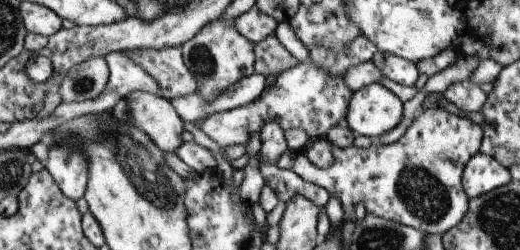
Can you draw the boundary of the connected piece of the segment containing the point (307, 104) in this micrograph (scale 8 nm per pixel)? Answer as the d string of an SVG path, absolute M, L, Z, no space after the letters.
M310 61L298 62L292 68L282 71L275 78L273 85L263 88L253 101L211 114L197 126L211 141L215 141L219 148L243 146L249 140L249 135L259 133L262 125L268 121L274 121L282 130L302 129L311 140L316 140L325 138L329 129L343 121L350 95L350 89L342 82L342 75L333 79Z

